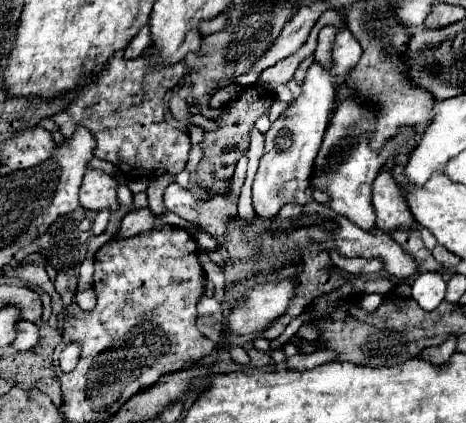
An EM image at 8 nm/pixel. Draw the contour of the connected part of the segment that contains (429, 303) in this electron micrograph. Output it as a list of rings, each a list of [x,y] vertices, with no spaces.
[[[422,272],[412,284],[412,298],[422,310],[430,312],[440,306],[446,294],[446,280],[440,272]]]

